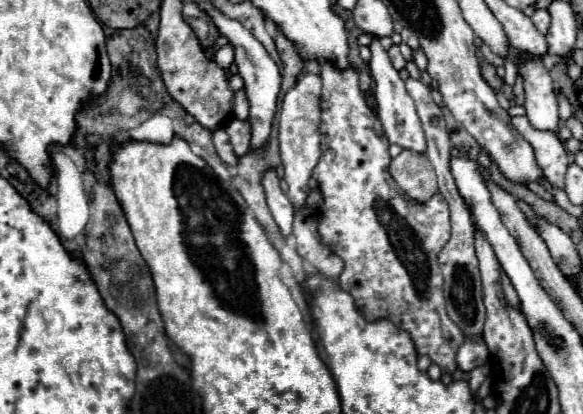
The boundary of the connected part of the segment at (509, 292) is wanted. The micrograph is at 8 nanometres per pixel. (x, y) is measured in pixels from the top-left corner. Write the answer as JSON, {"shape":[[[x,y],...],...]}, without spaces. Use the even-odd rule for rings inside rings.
{"shape":[[[500,269],[500,281],[502,281],[502,289],[504,289],[504,297],[506,297],[506,301],[516,309],[516,311],[522,311],[520,309],[520,299],[518,299],[518,293],[516,293],[516,289],[512,287],[512,283],[510,283],[510,279],[506,277],[506,273]]]}

